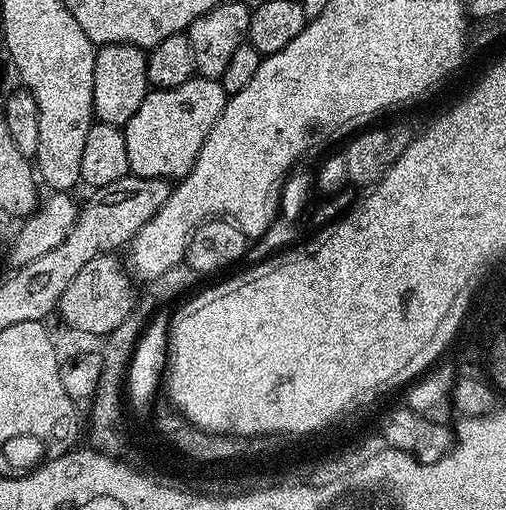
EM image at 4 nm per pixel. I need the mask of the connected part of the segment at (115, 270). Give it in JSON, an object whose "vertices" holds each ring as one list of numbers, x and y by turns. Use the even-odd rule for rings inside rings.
{"vertices":[[114,253,96,256,88,261,88,265,84,265,84,269,80,269,80,273,76,273,76,277,72,277,68,289,64,289,58,302,57,314,62,315,63,321,72,330,105,337,132,313,136,294,134,295,134,287,130,284,131,276,123,260,121,263,118,257]]}

